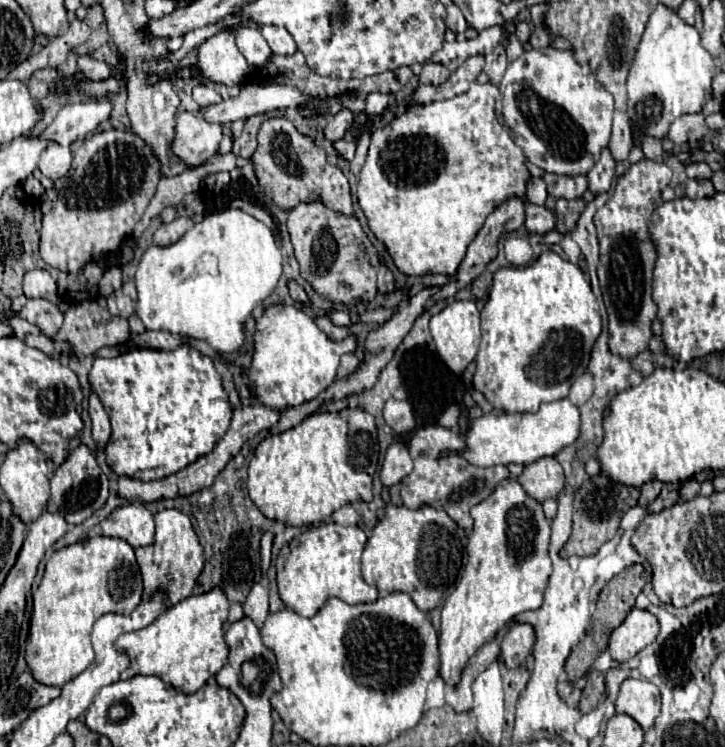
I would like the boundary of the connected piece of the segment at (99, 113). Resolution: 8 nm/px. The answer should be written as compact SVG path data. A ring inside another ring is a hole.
M108 98L90 100L84 104L66 104L54 122L42 132L42 138L54 140L62 146L70 146L76 140L84 140L112 114L112 102Z

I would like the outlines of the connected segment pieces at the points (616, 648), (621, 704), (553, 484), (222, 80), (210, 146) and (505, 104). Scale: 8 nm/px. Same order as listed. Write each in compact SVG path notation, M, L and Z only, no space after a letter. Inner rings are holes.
M632 610L626 620L612 632L608 650L612 660L628 662L640 650L656 640L658 634L658 620L648 610Z
M624 680L616 698L616 712L628 714L642 730L650 730L660 714L660 690L648 680Z
M550 456L528 464L522 476L518 476L518 482L530 498L544 502L550 498L558 498L564 488L564 472L558 460Z
M224 30L198 46L198 70L212 84L236 86L250 74L246 58L234 44L234 34Z
M178 112L172 152L192 166L200 166L218 152L222 126L208 122L200 112Z
M534 48L526 50L520 58L508 64L506 74L498 88L500 88L500 98L498 98L500 122L510 130L514 144L524 150L526 158L544 172L560 176L588 174L588 170L600 158L600 152L608 148L614 98L608 90L600 86L596 74L588 64L576 62L572 50L558 50L558 48L546 48L544 52Z

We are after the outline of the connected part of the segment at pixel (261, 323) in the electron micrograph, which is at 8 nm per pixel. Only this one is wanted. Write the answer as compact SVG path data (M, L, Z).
M272 304L256 320L252 364L246 368L250 392L260 404L274 410L300 406L308 400L314 400L336 380L340 358L344 354L356 352L356 348L356 336L334 342L300 308Z

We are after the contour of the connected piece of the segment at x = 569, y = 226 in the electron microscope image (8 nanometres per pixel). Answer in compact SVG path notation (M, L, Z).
M558 198L556 200L556 210L554 210L556 212L556 232L572 234L580 214L584 212L584 206L586 204L584 204L582 198L574 198L574 200Z

